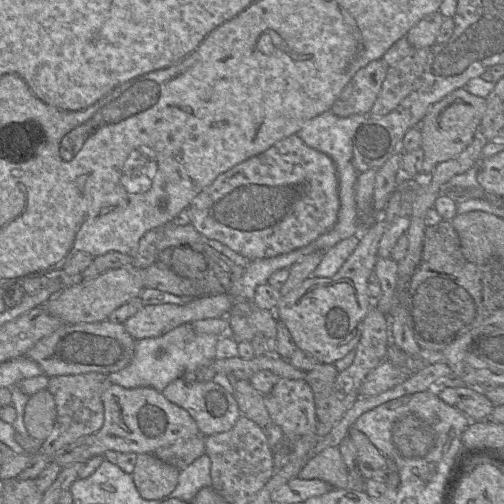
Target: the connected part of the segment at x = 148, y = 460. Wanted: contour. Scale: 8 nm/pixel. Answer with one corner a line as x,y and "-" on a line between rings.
138,454
132,477
145,500
158,500
171,494
179,479
180,470
169,465
154,454

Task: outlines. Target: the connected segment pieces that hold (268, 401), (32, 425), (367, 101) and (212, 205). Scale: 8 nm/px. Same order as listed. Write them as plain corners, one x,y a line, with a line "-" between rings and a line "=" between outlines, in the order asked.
280,378
273,389
264,395
264,405
271,423
280,427
284,435
304,436
315,432
317,417
314,396
305,380
=
47,389
33,394
24,409
24,425
29,436
42,443
51,434
55,420
53,395
=
381,58
358,70
333,103
330,111
339,117
369,114
388,68
389,65
=
297,134
279,140
263,153
217,176
188,207
190,224
200,234
221,242
248,260
270,258
307,246
334,226
339,208
338,176
333,160
306,145

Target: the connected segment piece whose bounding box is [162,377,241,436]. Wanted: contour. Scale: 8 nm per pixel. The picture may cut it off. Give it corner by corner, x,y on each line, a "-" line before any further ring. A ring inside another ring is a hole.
182,377
177,378
164,388
162,394
170,402
185,409
191,415
202,436
211,436
230,430
241,416
234,396
212,380
196,382
186,381

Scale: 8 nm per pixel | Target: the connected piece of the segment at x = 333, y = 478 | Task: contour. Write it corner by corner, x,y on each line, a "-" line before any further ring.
339,447
326,448
310,458
298,477
304,480
322,480
333,489
348,489
348,471

